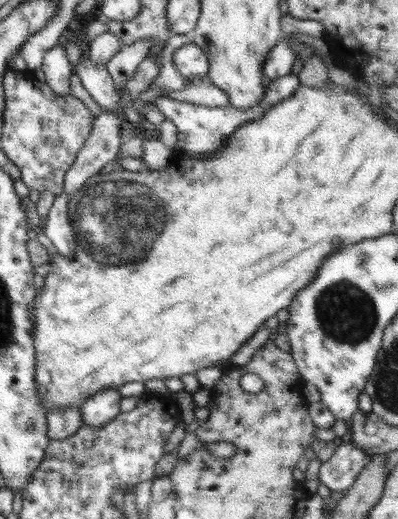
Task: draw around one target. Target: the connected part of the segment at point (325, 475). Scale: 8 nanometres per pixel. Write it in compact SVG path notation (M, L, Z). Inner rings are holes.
M349 438L340 440L330 459L319 468L320 483L332 492L349 490L368 461L368 456L356 443Z

